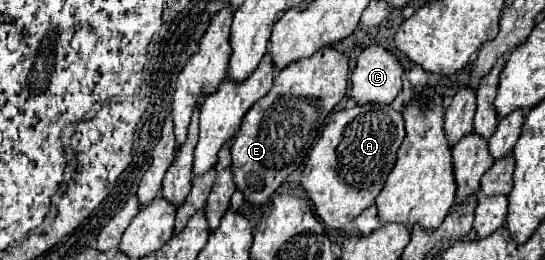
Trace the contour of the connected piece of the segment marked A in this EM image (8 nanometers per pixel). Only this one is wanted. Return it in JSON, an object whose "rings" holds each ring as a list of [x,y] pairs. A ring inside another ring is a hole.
{"rings":[[[353,106],[329,116],[321,138],[313,146],[301,184],[315,204],[315,214],[323,224],[343,230],[353,218],[369,208],[395,166],[397,150],[405,138],[401,112],[383,110],[383,106]]]}

